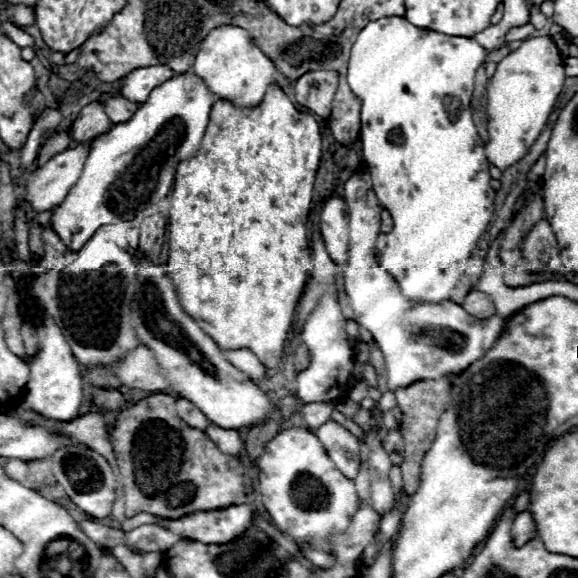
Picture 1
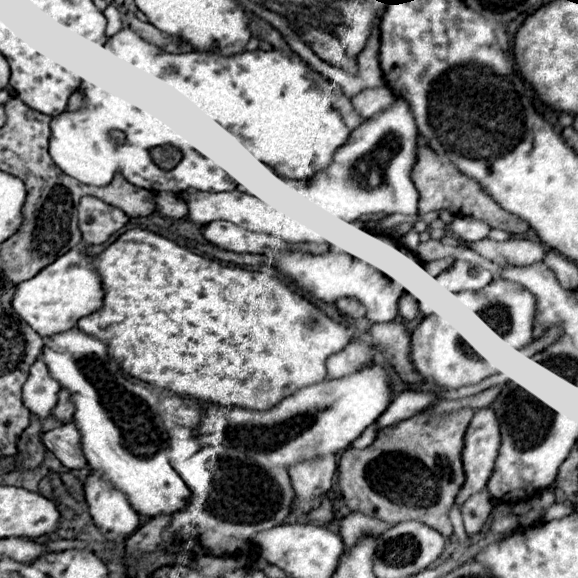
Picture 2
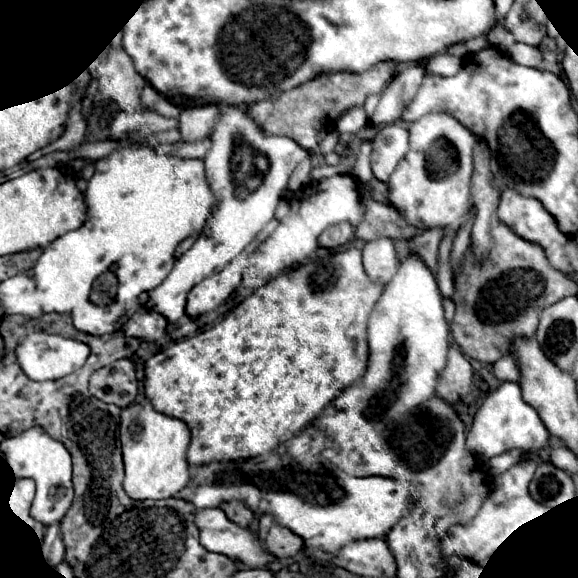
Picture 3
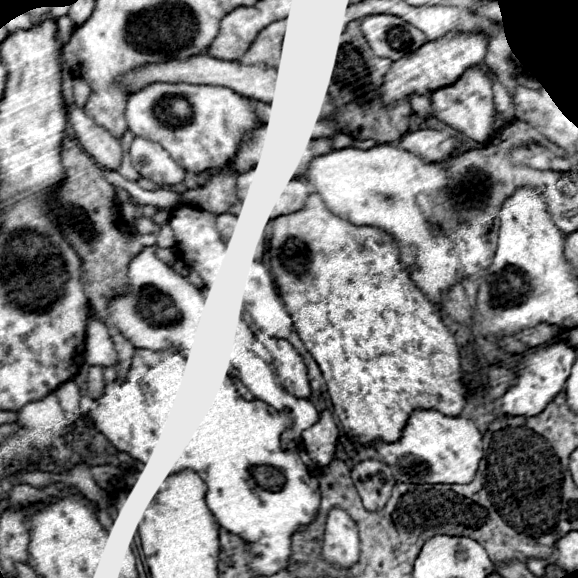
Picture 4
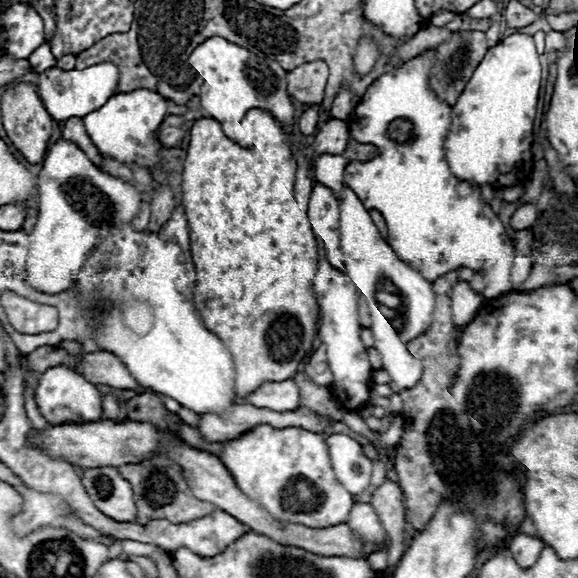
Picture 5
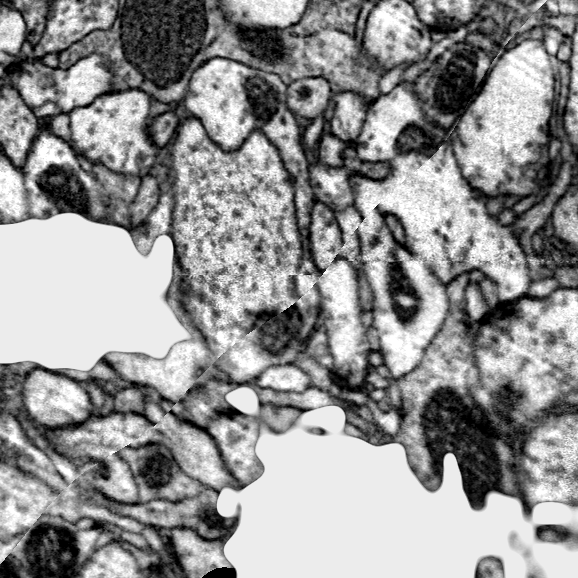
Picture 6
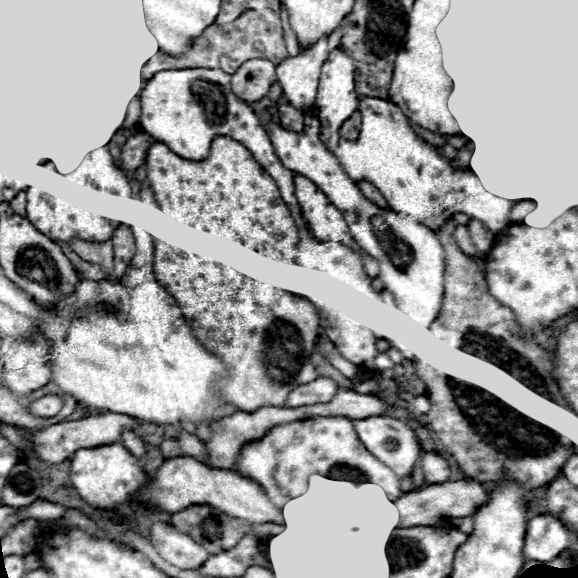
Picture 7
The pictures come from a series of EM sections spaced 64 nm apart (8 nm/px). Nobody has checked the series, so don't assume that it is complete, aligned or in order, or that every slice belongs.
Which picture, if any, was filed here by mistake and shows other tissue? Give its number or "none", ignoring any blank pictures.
none

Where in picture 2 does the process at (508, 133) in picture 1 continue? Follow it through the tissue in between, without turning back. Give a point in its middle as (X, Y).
(177, 0)

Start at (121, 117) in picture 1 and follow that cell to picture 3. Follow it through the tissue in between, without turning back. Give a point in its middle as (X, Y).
(239, 512)

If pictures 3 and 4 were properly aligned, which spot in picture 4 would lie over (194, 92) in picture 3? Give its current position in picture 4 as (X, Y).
(68, 347)

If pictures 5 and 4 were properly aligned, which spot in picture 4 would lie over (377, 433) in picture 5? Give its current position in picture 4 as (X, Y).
(145, 201)

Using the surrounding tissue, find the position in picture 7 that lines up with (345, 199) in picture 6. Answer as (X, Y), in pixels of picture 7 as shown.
(323, 165)

